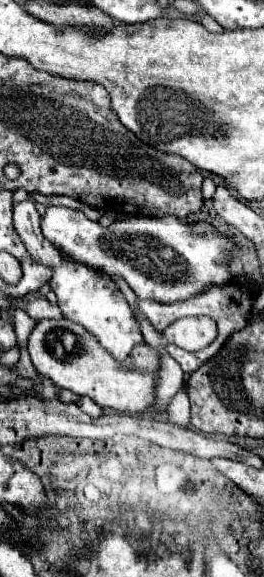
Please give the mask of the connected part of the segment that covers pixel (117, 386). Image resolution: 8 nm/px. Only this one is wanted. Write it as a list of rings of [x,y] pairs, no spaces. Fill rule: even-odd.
[[[46,319],[40,321],[28,339],[28,353],[32,365],[38,373],[54,381],[56,387],[68,389],[76,395],[86,395],[94,399],[100,407],[114,409],[118,413],[146,413],[156,401],[156,373],[160,371],[160,353],[150,345],[138,345],[132,355],[124,361],[116,361],[94,335],[90,335],[82,325],[68,319]],[[72,331],[78,337],[78,353],[66,355],[62,349],[62,333]]]

